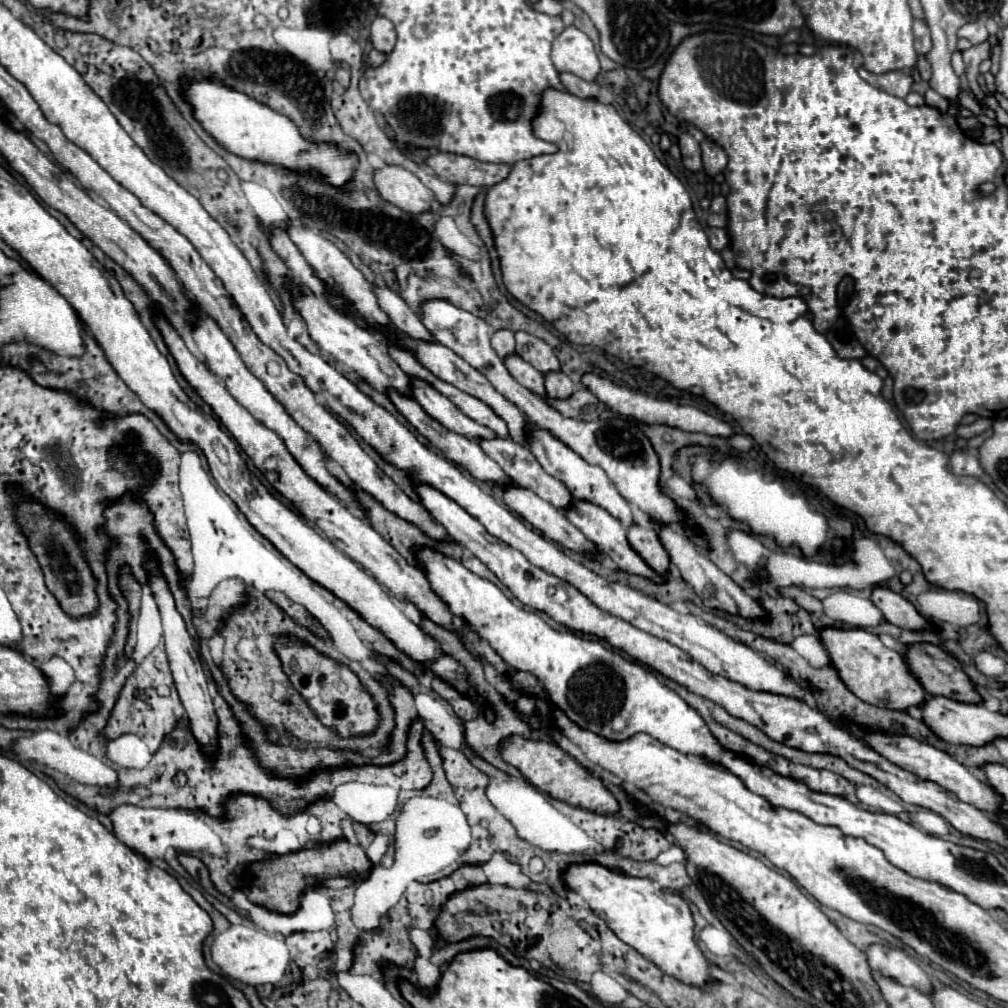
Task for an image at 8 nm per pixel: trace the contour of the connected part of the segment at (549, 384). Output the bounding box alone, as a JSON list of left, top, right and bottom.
[544,372,574,398]

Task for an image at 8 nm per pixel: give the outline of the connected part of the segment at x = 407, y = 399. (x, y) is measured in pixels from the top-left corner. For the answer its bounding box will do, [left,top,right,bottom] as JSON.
[388,390,510,484]

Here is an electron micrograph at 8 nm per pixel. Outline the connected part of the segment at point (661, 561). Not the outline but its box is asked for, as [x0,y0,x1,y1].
[628,524,668,574]

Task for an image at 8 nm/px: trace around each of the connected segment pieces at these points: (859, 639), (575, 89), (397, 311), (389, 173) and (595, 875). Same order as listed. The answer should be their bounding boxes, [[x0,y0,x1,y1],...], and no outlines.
[[820,628,926,710],[560,74,600,100],[374,286,432,340],[374,166,438,212],[564,864,716,988]]

